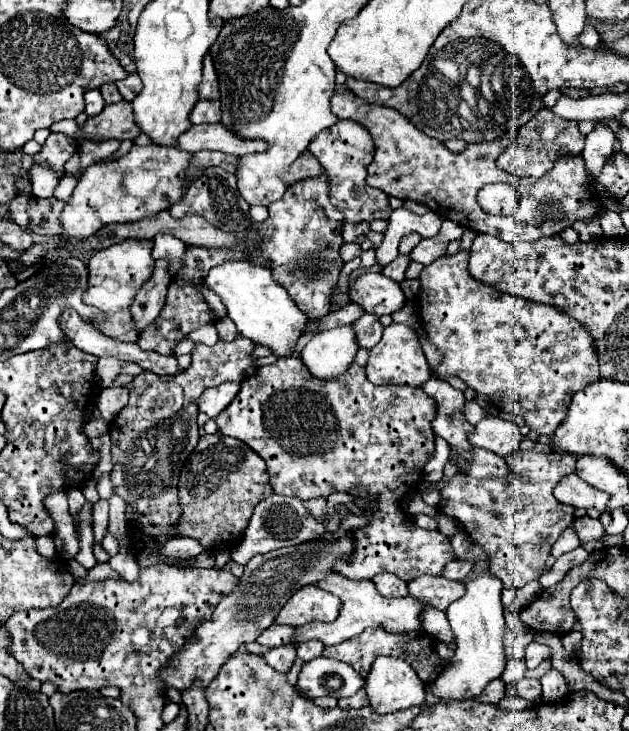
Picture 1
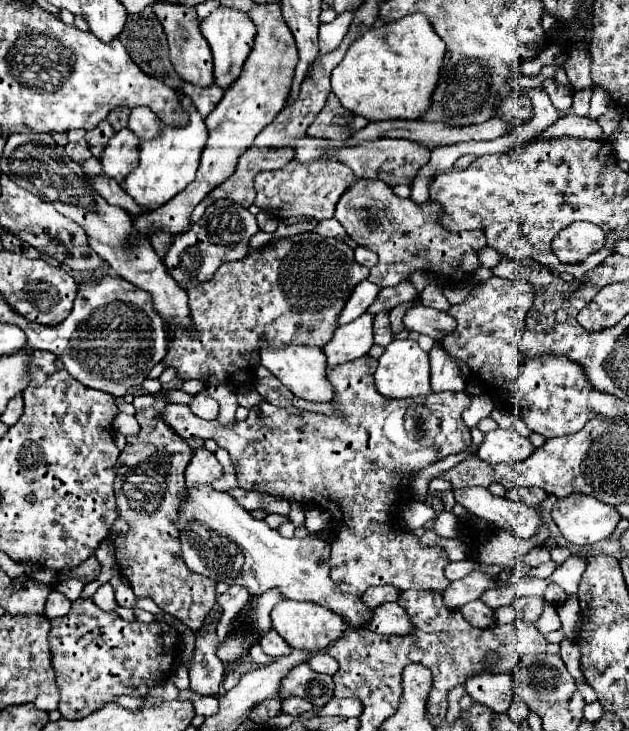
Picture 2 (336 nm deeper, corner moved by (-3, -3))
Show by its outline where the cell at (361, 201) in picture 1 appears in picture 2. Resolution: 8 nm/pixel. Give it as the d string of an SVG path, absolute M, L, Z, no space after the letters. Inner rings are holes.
M358 179L358 183L338 201L334 217L358 245L370 247L378 253L380 263L370 269L368 277L374 285L398 285L414 271L430 273L444 285L456 285L480 267L478 253L486 247L486 237L482 231L450 233L440 225L440 215L442 207L434 201L416 205L412 199L396 197L386 183Z

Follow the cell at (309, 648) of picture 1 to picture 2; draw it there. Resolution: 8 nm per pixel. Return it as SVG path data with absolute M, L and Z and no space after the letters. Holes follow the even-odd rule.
M326 651L312 655L310 661L308 661L308 665L312 667L312 671L316 671L316 673L326 673L326 675L334 675L334 673L338 671L338 661L332 659Z

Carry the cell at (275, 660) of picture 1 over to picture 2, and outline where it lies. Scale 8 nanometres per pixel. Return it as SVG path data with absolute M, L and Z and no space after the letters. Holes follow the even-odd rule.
M284 699L284 703L282 703L282 713L286 713L286 715L300 715L300 713L306 713L306 711L312 711L314 709L314 705L312 703L306 703L306 701L302 701L302 699Z

